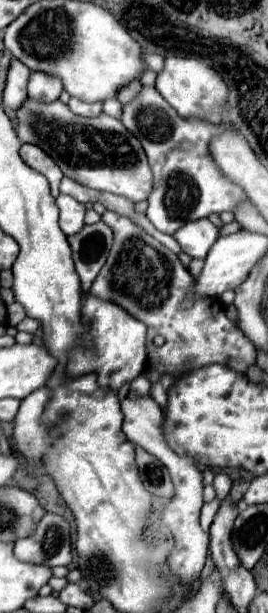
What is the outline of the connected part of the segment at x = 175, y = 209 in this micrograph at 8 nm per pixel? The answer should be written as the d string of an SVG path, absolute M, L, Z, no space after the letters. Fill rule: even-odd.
M142 85L140 93L122 107L120 119L126 129L140 139L148 155L154 183L148 197L146 217L162 233L172 235L174 229L180 229L184 223L208 217L210 213L234 211L236 203L246 199L246 193L220 173L208 151L210 139L224 129L222 125L210 125L196 117L178 117L176 109L170 109L156 87L148 85Z

